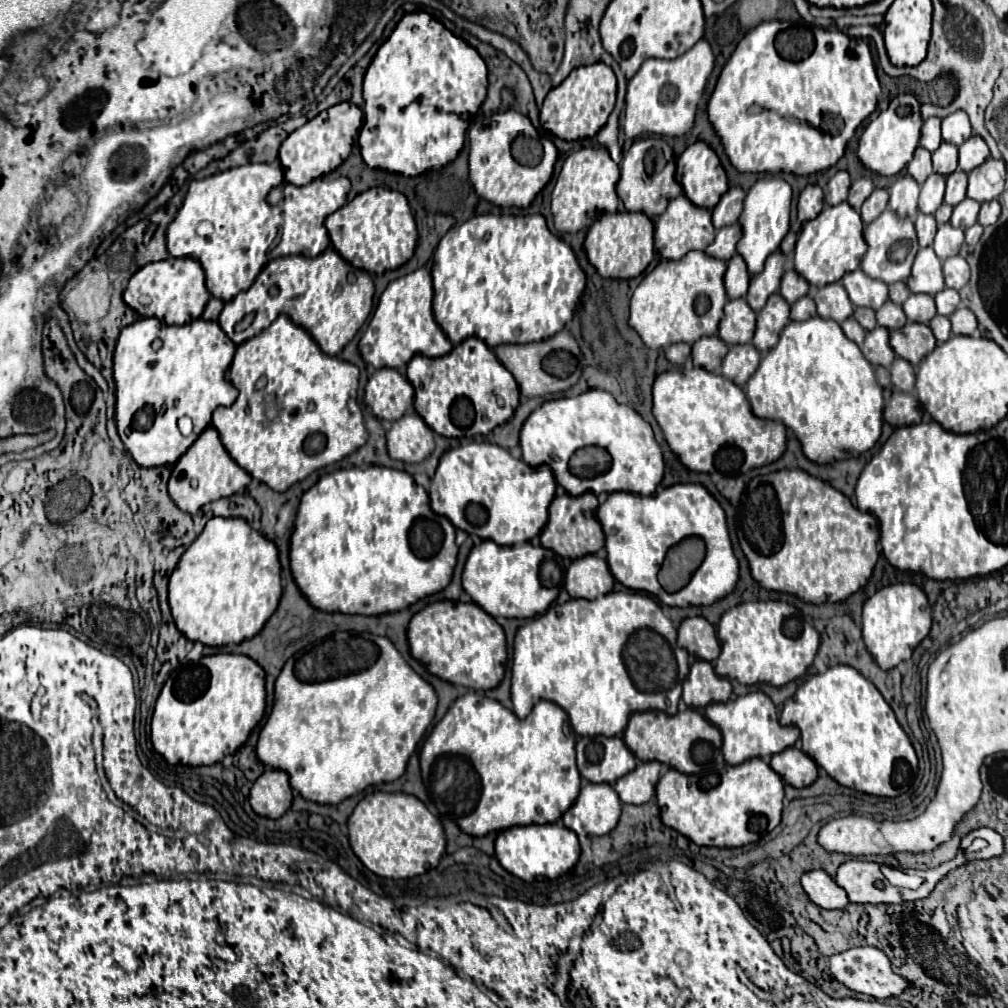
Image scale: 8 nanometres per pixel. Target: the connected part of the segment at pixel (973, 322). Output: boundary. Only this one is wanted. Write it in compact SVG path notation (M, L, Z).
M957 308L957 312L953 312L949 320L953 334L963 334L963 336L977 334L977 318L969 308Z

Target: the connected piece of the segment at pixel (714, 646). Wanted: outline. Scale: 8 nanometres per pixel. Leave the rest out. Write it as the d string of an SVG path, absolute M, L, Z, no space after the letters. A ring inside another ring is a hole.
M701 616L685 618L681 622L677 644L681 644L681 648L685 648L691 656L707 662L715 660L721 652L715 628Z

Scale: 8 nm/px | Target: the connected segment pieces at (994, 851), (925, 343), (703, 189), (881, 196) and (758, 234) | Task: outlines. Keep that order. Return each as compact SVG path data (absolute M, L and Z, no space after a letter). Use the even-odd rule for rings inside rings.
M983 826L983 828L975 828L975 830L971 830L967 836L961 838L961 852L971 844L973 838L983 838L983 840L987 840L987 848L981 850L981 852L977 852L977 854L969 854L967 860L973 860L973 858L983 858L983 860L987 860L987 858L993 858L993 856L1001 856L1003 850L1005 850L1001 834L995 832L993 828Z
M907 322L891 334L891 348L895 354L909 360L913 366L917 366L921 358L935 348L935 344L937 342L931 328L919 322Z
M691 144L677 160L677 182L683 194L699 208L715 208L727 190L727 176L717 154L705 144Z
M875 190L861 206L859 214L863 218L863 224L869 224L873 222L885 208L887 208L887 202L889 202L889 194L887 190Z
M761 178L747 192L743 212L739 216L743 236L737 242L737 254L741 254L743 260L747 262L749 274L759 274L765 264L765 258L779 248L781 240L789 232L789 212L791 212L791 186L783 178Z

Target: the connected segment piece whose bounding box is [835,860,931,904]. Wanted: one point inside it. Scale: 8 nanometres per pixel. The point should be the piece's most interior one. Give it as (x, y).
(860, 880)

